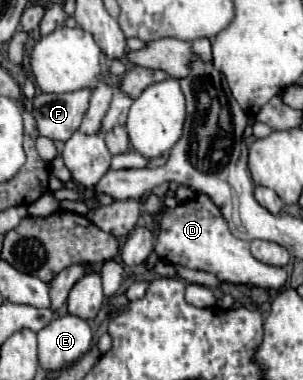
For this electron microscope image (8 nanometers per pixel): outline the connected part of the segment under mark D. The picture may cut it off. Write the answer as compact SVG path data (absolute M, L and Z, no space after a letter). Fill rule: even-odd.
M203 192L197 194L193 200L177 204L175 208L163 206L161 198L151 194L147 200L141 202L141 214L151 214L157 220L159 234L155 240L155 252L167 264L205 270L215 274L221 282L251 284L265 290L281 288L287 280L287 272L283 268L269 266L253 258L253 254L249 252L249 242L229 232L227 220L223 218L219 206Z

